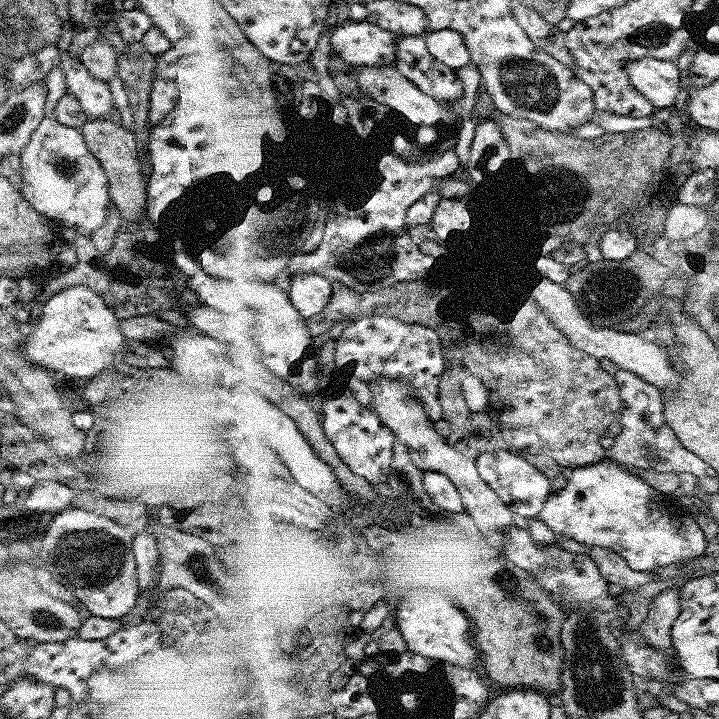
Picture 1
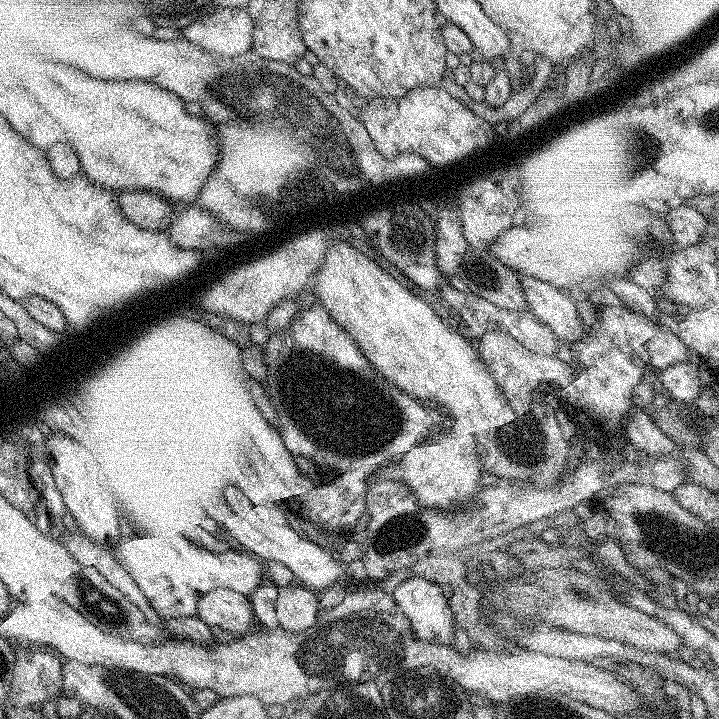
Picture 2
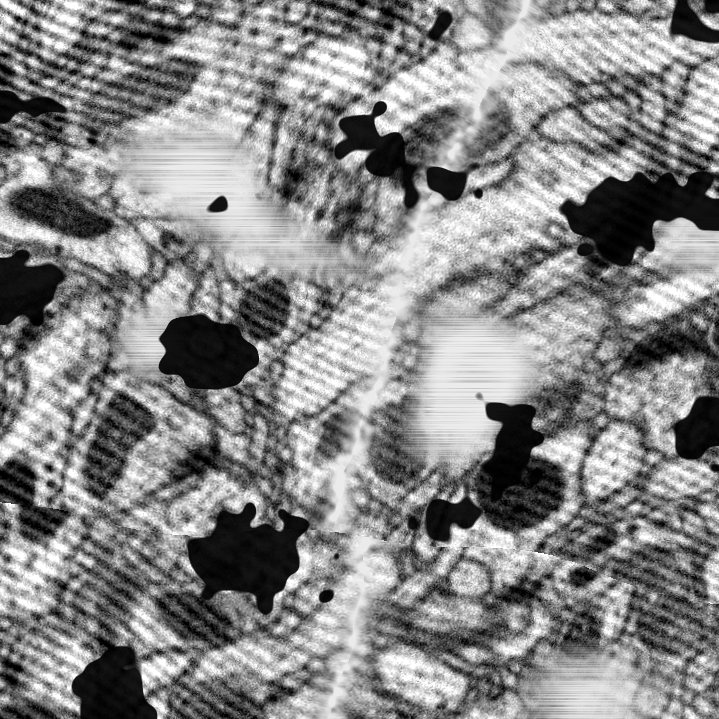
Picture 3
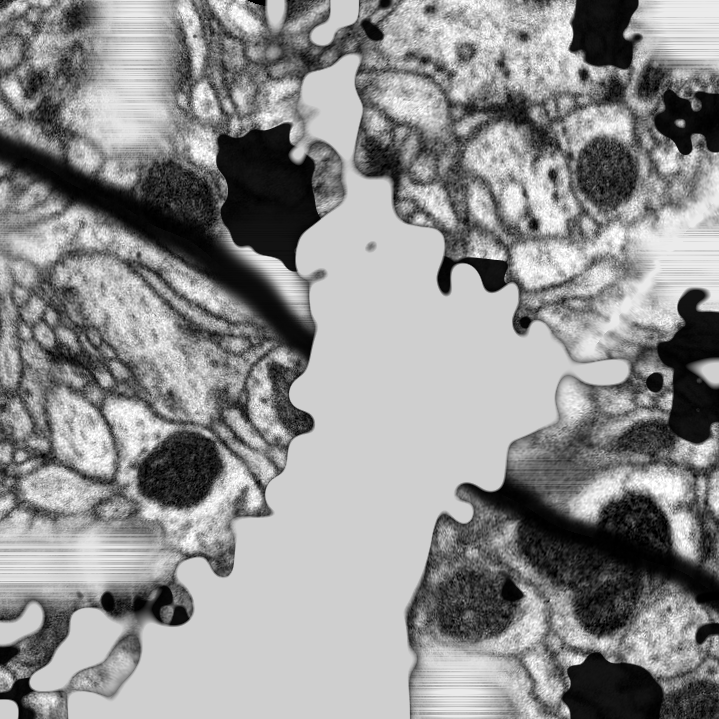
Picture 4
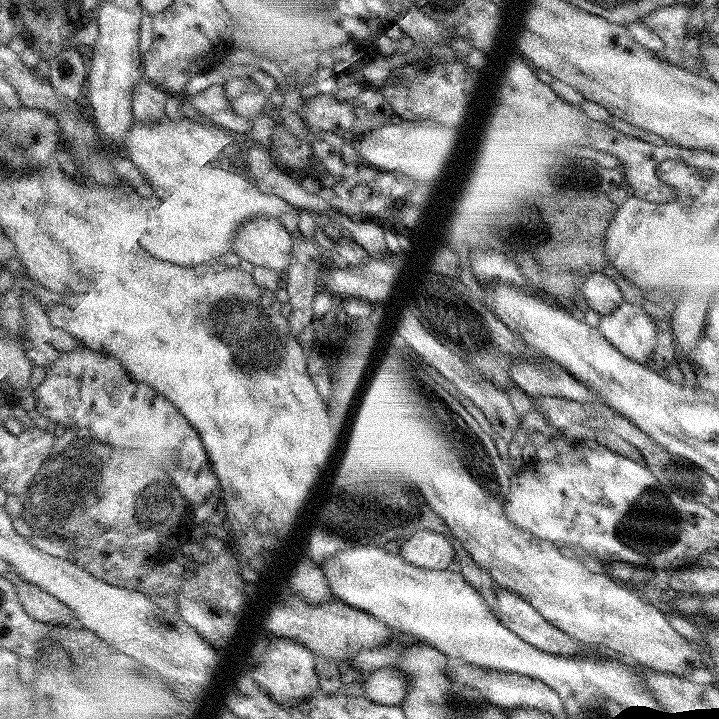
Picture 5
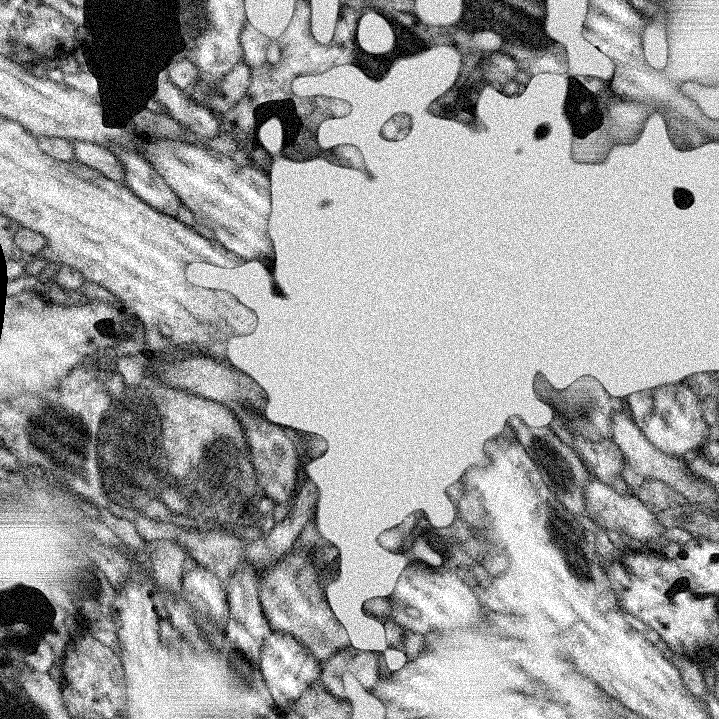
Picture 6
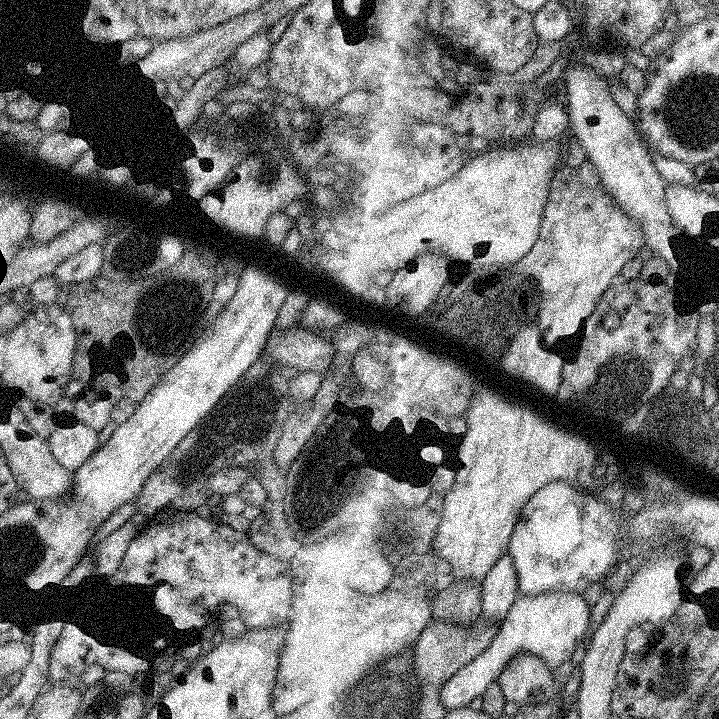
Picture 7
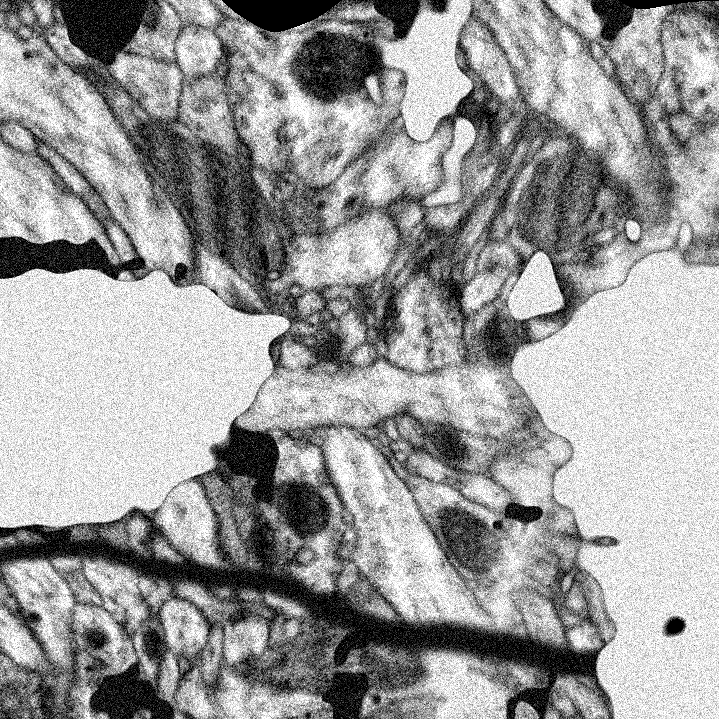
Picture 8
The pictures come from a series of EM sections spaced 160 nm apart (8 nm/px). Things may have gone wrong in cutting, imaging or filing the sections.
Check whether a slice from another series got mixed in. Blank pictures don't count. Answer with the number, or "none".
1

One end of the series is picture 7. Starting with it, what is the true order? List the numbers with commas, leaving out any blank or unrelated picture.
7, 5, 6, 8, 2, 3, 4

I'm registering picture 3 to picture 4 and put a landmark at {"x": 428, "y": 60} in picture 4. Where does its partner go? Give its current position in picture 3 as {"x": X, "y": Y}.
{"x": 275, "y": 68}

